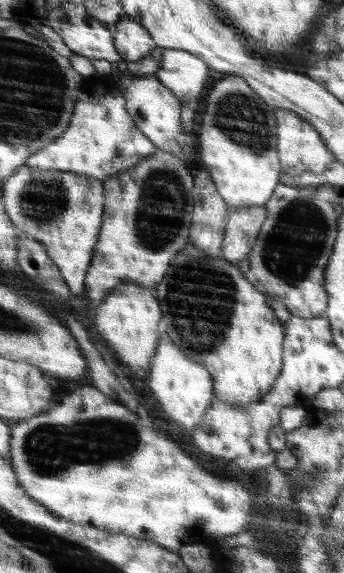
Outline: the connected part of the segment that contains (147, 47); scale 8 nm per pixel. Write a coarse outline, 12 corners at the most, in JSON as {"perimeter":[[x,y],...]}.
{"perimeter":[[132,17],[116,23],[116,50],[136,62],[155,52],[155,39]]}

